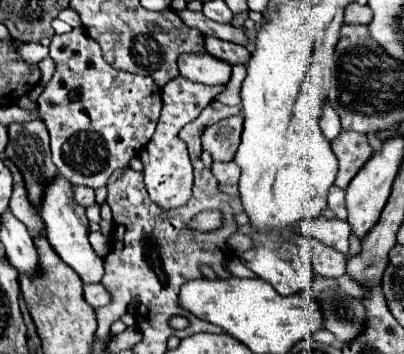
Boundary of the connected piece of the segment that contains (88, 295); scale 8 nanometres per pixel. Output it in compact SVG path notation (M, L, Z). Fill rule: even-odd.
M101 283L95 285L85 285L83 287L83 297L91 307L103 307L109 303L109 295Z

